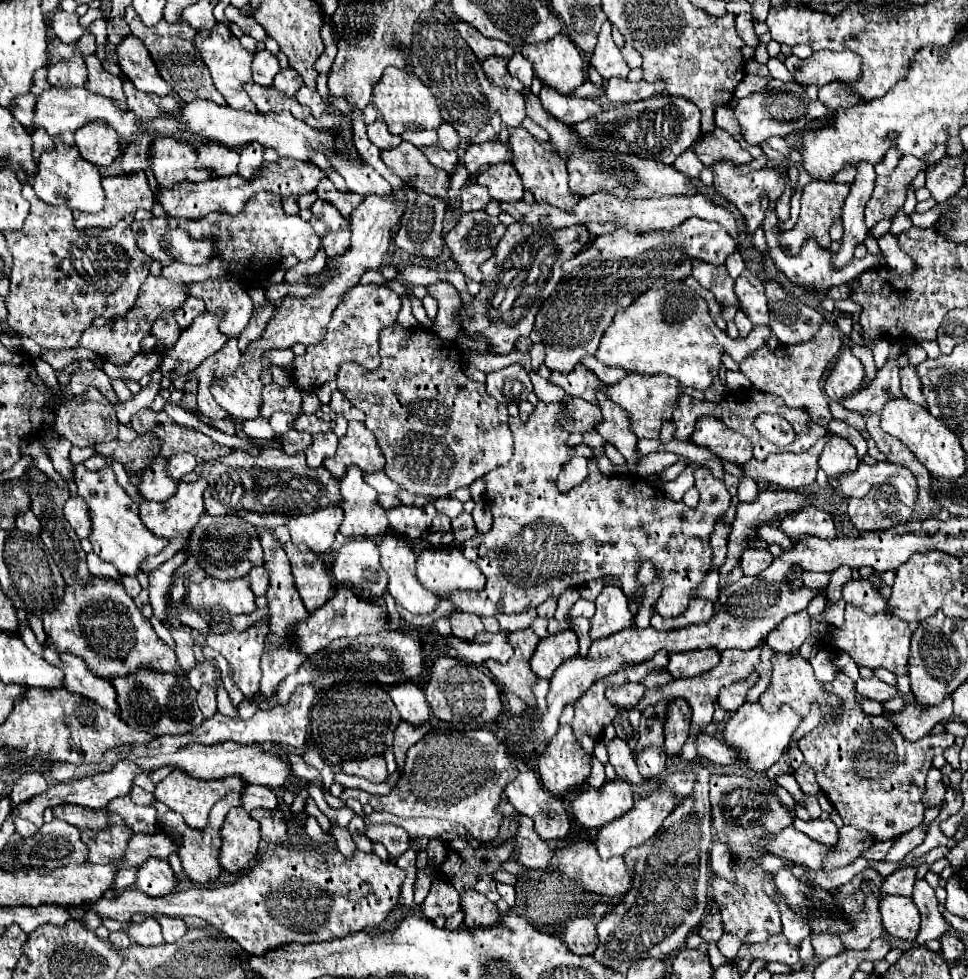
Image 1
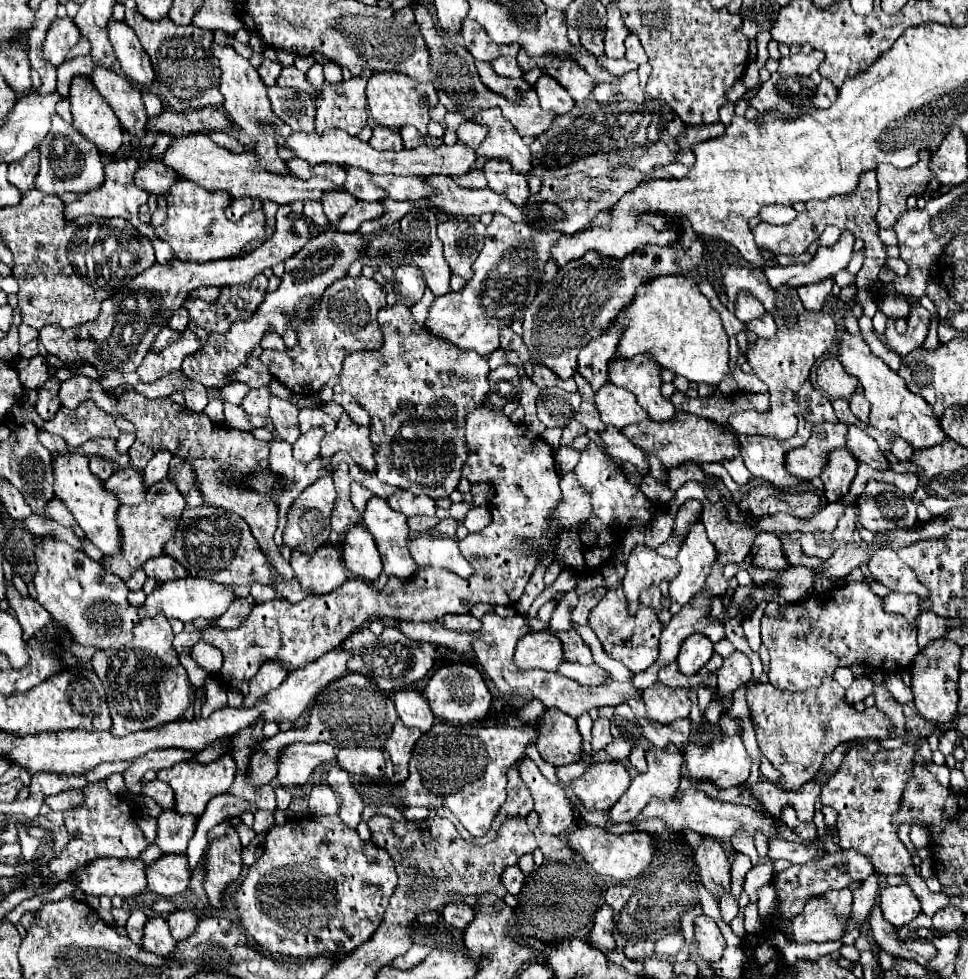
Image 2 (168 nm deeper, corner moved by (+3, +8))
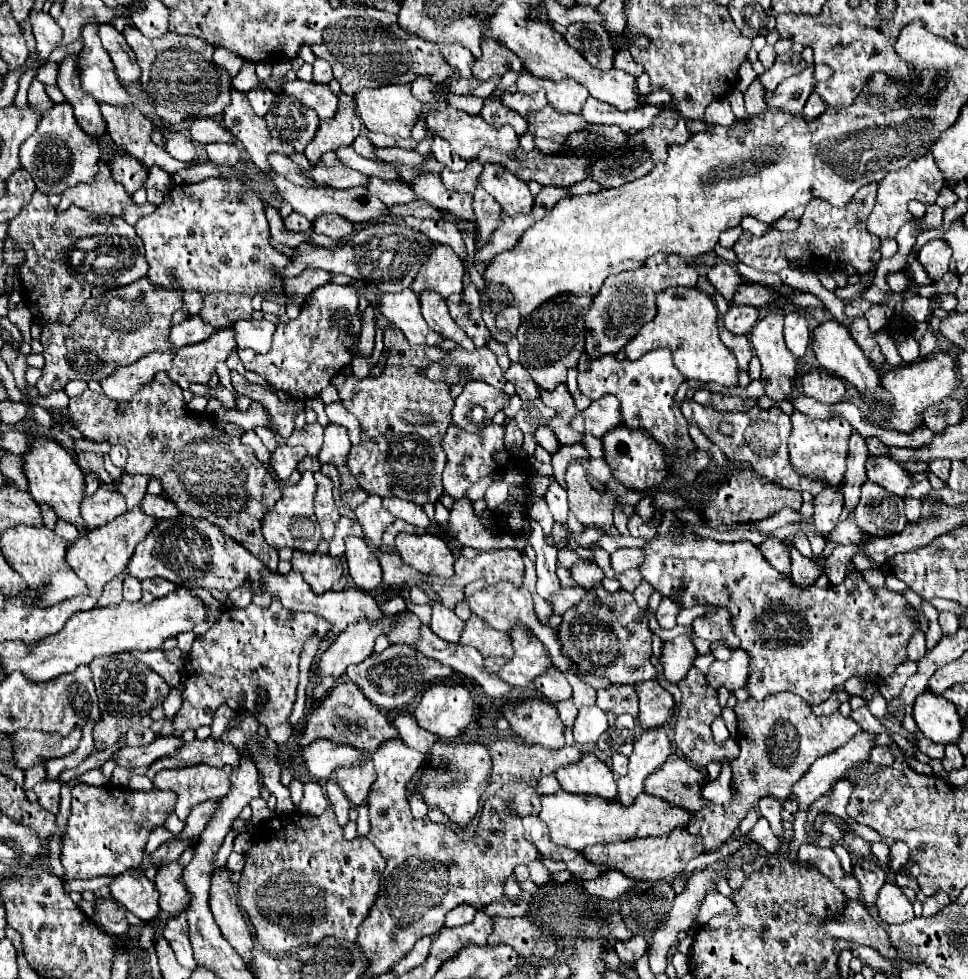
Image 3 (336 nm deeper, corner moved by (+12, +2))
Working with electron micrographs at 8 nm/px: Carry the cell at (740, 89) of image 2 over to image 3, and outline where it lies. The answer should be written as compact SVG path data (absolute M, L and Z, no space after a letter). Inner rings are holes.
M713 101L706 108L704 115L704 123L706 125L723 125L730 126L735 121L735 115L727 102Z

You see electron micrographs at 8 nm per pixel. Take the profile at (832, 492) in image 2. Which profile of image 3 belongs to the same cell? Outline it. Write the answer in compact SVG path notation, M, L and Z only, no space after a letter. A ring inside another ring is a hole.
M826 487L814 497L814 509L816 509L814 525L818 535L824 537L824 541L828 541L830 533L836 529L838 517L842 513L842 505L844 505L844 497L836 487Z

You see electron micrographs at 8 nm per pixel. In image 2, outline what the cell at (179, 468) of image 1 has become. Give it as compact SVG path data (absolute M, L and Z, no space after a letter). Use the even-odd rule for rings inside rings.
M167 449L157 451L157 455L153 455L153 459L147 463L147 467L143 469L145 475L145 485L153 485L157 481L161 481L167 471L169 471L169 463L173 459L173 453L169 453Z

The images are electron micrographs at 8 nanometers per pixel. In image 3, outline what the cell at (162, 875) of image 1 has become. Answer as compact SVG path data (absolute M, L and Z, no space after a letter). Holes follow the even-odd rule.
M178 861L166 863L158 869L156 889L160 893L162 911L166 911L170 915L178 915L178 913L186 911L186 907L190 903L190 895L188 895L188 889L184 887L182 865Z

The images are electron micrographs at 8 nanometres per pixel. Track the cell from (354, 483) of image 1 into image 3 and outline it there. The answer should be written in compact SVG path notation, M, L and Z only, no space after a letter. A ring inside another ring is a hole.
M320 471L314 473L314 479L316 479L314 513L316 513L318 525L322 527L322 537L326 541L330 541L334 537L334 529L336 529L338 519L340 519L340 513L338 513L334 499L332 499L332 481L330 481L330 477L322 475Z

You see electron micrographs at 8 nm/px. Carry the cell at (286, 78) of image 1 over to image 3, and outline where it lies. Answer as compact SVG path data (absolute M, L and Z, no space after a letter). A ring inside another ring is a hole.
M296 79L296 81L284 83L284 93L296 97L306 107L318 111L320 119L332 119L332 115L336 115L338 97L328 89L328 85L306 83Z

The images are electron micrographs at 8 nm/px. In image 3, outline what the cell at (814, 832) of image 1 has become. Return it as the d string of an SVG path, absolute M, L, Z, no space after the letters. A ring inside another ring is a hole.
M764 797L764 799L760 799L760 803L758 803L758 811L760 811L760 815L770 823L770 829L774 831L774 835L780 837L780 835L782 835L782 817L780 817L782 803L780 803L778 799Z

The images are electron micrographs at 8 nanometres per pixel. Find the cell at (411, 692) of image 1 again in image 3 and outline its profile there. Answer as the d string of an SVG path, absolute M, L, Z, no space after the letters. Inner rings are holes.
M398 715L396 721L394 721L394 727L398 729L400 739L408 747L412 747L416 751L422 751L422 753L430 753L432 745L438 741L436 735L420 729L418 723L416 723L416 719L412 719L410 715Z

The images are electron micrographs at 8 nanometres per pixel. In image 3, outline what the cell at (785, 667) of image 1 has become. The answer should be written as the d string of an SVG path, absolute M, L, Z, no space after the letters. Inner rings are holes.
M792 693L768 695L762 701L748 699L738 701L734 707L738 715L738 735L740 755L730 763L732 767L732 803L728 809L722 805L708 805L696 811L696 823L688 827L692 835L702 835L704 849L712 851L726 843L738 829L744 815L758 803L760 797L788 799L790 787L808 771L808 767L822 755L836 751L852 739L862 727L850 717L842 717L840 711L828 717L816 717L804 699Z

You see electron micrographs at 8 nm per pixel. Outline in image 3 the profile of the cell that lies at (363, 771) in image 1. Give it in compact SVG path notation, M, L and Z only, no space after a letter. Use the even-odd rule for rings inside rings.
M368 759L362 767L338 767L336 769L336 783L344 789L348 801L356 807L366 805L368 789L376 781L374 765Z

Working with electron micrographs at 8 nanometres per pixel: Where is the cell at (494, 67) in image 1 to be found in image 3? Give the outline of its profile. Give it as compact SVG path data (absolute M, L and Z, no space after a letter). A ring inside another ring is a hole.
M488 97L484 109L480 111L482 119L494 127L504 127L504 125L512 125L516 129L516 135L524 135L528 131L528 123L512 109L504 107L500 103L500 97Z

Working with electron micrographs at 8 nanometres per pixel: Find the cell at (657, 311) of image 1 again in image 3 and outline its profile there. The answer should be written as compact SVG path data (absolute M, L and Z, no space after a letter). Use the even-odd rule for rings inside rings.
M676 287L666 289L658 295L658 315L654 321L646 323L640 333L624 347L624 353L630 361L640 359L650 349L666 347L672 351L676 369L686 379L698 379L704 383L718 383L724 387L736 387L738 385L738 361L734 353L720 341L718 335L718 309L710 295L688 289L688 287Z

